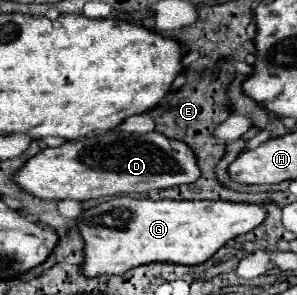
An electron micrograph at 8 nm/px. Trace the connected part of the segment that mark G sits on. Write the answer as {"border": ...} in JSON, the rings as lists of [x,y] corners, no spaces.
{"border":[[[112,197],[86,209],[76,219],[84,243],[80,271],[92,279],[100,275],[122,275],[128,269],[154,261],[198,265],[214,255],[226,241],[256,229],[264,217],[266,209],[246,203]]]}

